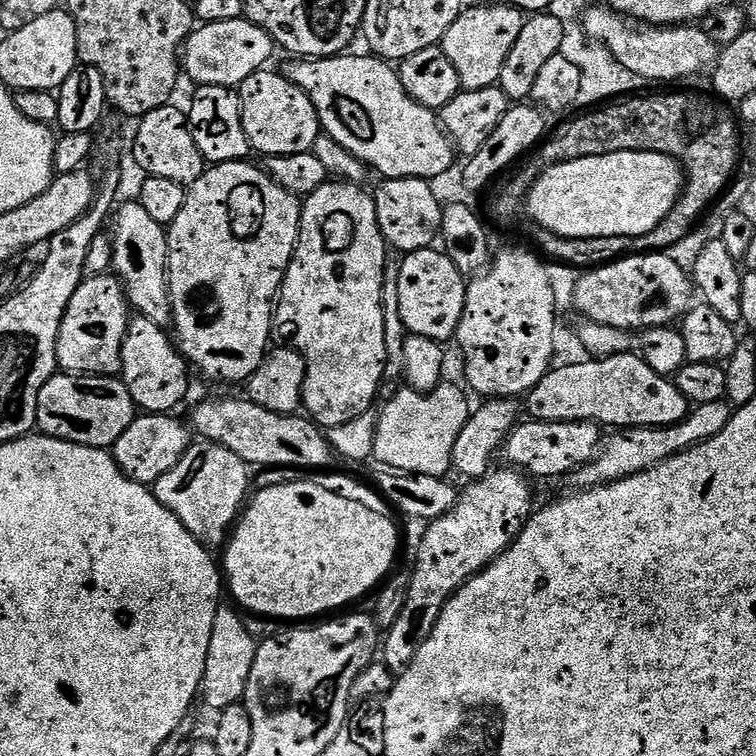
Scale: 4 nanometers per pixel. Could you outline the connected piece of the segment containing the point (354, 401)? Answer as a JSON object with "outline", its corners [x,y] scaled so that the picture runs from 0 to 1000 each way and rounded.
{"outline":[[[435,241],[427,243],[415,257],[410,257],[402,266],[397,278],[397,312],[392,317],[392,333],[376,364],[376,376],[370,381],[368,401],[362,407],[362,434],[372,444],[372,451],[385,452],[390,464],[402,475],[402,533],[401,544],[425,567],[446,566],[458,558],[468,558],[479,548],[492,545],[492,533],[497,529],[497,517],[511,499],[513,464],[511,463],[511,431],[508,430],[508,401],[505,399],[505,378],[508,377],[508,349],[511,340],[511,321],[505,304],[501,303],[500,283],[496,278],[493,261],[481,255],[471,241]]]}

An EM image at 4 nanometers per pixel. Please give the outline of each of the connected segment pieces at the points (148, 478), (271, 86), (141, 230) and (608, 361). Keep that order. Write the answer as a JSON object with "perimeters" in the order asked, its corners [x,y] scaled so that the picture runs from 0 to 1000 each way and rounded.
{"perimeters":[[[[185,548],[167,563],[161,579],[148,589],[146,597],[156,618],[171,632],[184,640],[205,642],[214,627],[230,622],[235,611],[246,601],[246,595],[257,586],[255,573],[250,562],[243,561],[228,548]]],[[[345,93],[331,98],[325,108],[315,118],[317,144],[320,146],[320,167],[325,172],[325,183],[335,202],[345,201],[345,208],[377,206],[378,204],[399,204],[411,201],[415,188],[426,177],[423,157],[410,135],[410,130],[394,114],[389,114],[369,94]]],[[[184,267],[160,269],[151,280],[153,303],[146,307],[148,319],[148,354],[160,376],[164,378],[167,396],[184,417],[198,421],[214,435],[221,435],[228,427],[228,401],[222,393],[222,310],[218,298],[204,294],[193,278],[188,278]]],[[[840,466],[772,474],[769,481],[731,485],[696,520],[696,545],[717,558],[775,558],[810,569],[881,566],[910,552],[913,530],[885,499],[870,495]]]]}

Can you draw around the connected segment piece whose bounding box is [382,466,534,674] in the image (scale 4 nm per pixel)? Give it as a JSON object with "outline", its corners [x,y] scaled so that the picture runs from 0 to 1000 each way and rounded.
{"outline":[[[665,616],[626,635],[603,659],[603,667],[585,685],[570,689],[550,730],[550,753],[540,762],[540,790],[526,823],[512,832],[505,847],[505,877],[528,892],[548,876],[558,849],[569,844],[590,796],[624,762],[631,762],[683,716],[702,685],[704,646],[687,623]]]}

